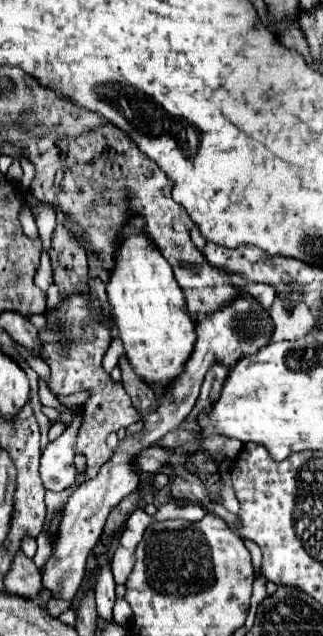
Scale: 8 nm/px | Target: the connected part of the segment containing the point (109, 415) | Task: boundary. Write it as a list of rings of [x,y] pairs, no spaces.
[[[91,288],[75,290],[69,300],[59,302],[59,306],[53,312],[45,312],[47,324],[43,330],[39,330],[41,338],[41,358],[49,364],[51,376],[49,376],[49,390],[57,394],[75,394],[81,390],[89,392],[87,402],[81,406],[83,418],[81,428],[77,432],[75,442],[75,454],[83,454],[87,460],[87,478],[95,478],[99,468],[108,462],[113,451],[109,450],[106,438],[112,432],[120,428],[127,428],[141,419],[140,414],[129,402],[129,396],[125,394],[121,382],[113,382],[111,376],[103,370],[101,360],[111,344],[111,328],[113,322],[103,320],[95,316],[95,312],[101,312],[103,306],[99,300],[87,300],[85,294],[91,292]]]

